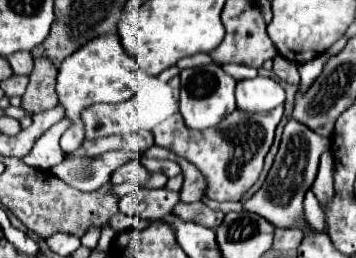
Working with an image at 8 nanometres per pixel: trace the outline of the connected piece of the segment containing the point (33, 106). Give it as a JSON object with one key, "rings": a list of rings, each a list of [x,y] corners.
{"rings":[[[37,58],[35,68],[29,76],[29,86],[21,96],[21,108],[27,114],[33,116],[37,112],[45,112],[57,106],[55,78],[57,78],[57,68],[47,58]]]}

